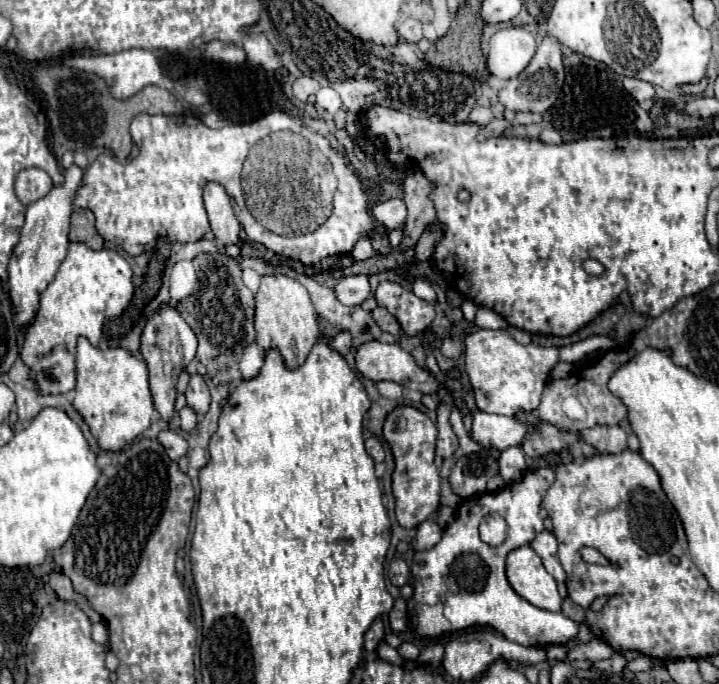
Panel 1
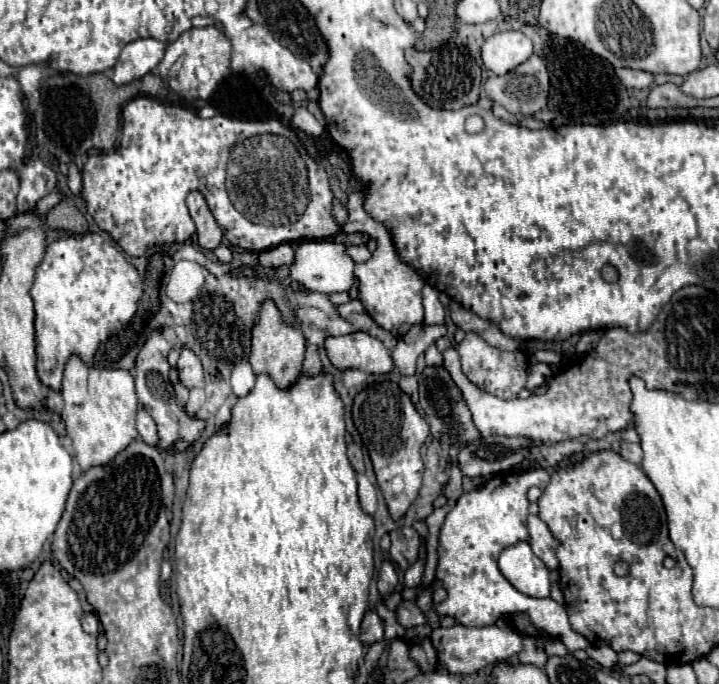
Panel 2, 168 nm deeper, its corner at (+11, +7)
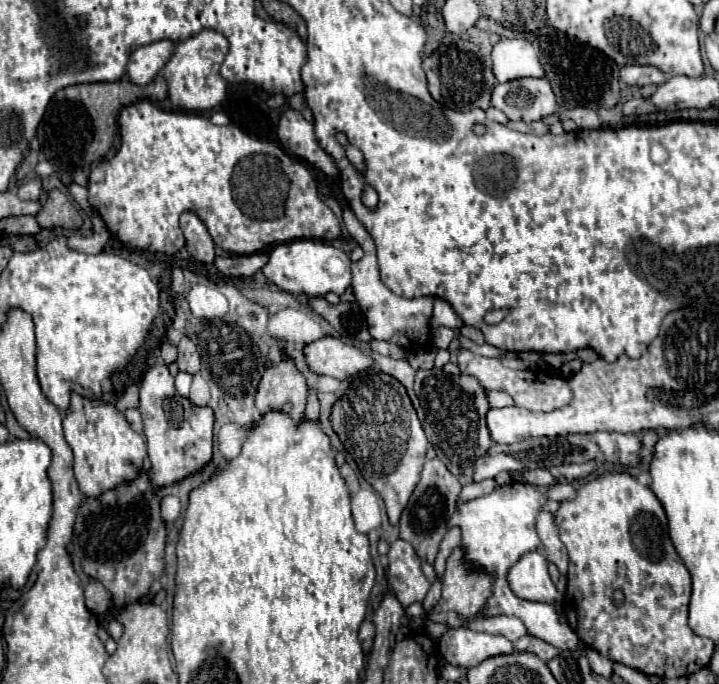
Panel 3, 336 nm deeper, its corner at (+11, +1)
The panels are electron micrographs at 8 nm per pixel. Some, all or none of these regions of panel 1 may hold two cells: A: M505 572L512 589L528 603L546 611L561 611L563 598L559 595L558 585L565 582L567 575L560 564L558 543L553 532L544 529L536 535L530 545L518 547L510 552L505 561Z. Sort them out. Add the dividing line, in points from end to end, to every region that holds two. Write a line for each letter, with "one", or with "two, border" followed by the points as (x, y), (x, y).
A: two, border (530, 545), (541, 560), (545, 570), (558, 584)

